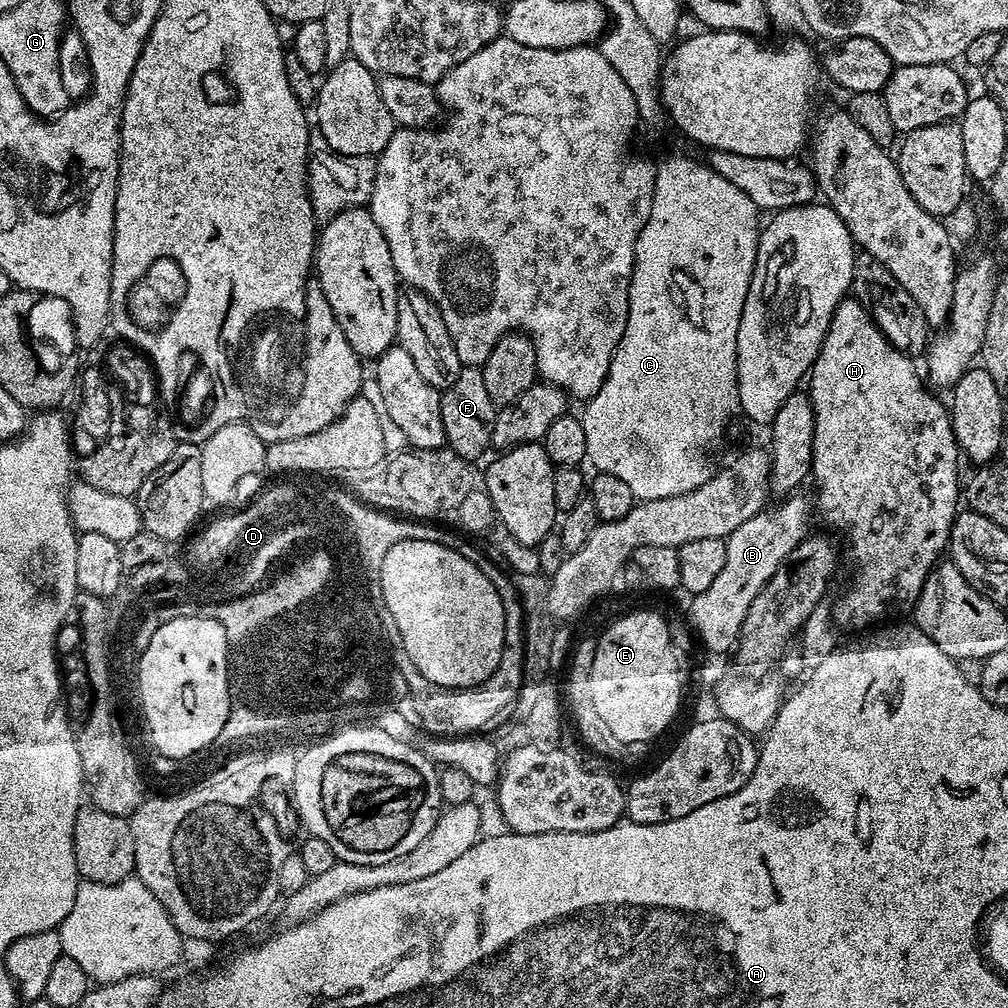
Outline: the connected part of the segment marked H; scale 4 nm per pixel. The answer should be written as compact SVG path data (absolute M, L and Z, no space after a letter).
M853 298L844 299L843 302L840 303L840 305L834 310L834 318L830 318L830 326L824 335L824 341L820 347L820 352L818 355L816 355L816 361L812 363L812 371L806 380L806 391L808 397L810 398L810 402L812 403L812 409L814 410L814 444L812 450L812 475L810 480L811 483L816 483L816 500L814 496L815 515L817 517L820 515L820 520L825 524L826 527L833 528L833 530L836 531L838 535L844 536L844 544L846 547L848 547L848 556L850 559L852 559L852 568L854 571L856 571L856 573L854 573L852 576L852 581L850 581L848 584L848 589L846 589L845 592L837 598L836 604L833 603L831 605L832 619L834 621L835 627L840 630L843 630L843 628L864 628L863 630L868 630L873 626L879 625L881 622L892 618L887 618L887 616L892 616L895 614L895 612L904 612L907 610L907 608L909 611L909 609L915 605L918 597L920 597L920 591L926 582L926 578L929 576L929 574L931 574L933 568L935 568L937 564L941 563L943 556L940 555L942 555L943 552L945 555L946 549L949 547L952 538L952 523L956 520L958 515L958 507L956 508L956 503L961 503L962 500L962 476L960 480L960 460L962 461L962 453L960 447L958 447L956 444L956 439L954 438L952 418L949 409L946 407L945 401L943 404L943 402L935 396L935 394L937 395L935 391L932 391L932 393L927 392L927 390L924 389L925 381L922 379L922 376L922 381L920 381L920 376L918 373L916 373L915 366L912 365L915 364L913 357L905 356L903 352L897 350L897 348L892 345L890 341L887 340L884 335L882 335L882 333L880 333L880 327L878 327L876 323L872 321L872 314L868 311L867 307L865 307L865 305L861 303L859 299L856 299L857 301L852 299Z

